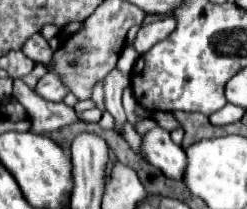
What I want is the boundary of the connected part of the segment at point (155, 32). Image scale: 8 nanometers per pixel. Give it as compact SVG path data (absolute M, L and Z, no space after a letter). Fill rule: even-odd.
M167 16L163 20L157 20L153 24L147 24L147 26L141 26L135 40L133 40L133 46L139 54L147 52L151 46L155 46L157 42L161 42L163 38L167 38L177 26L177 20L173 16Z

